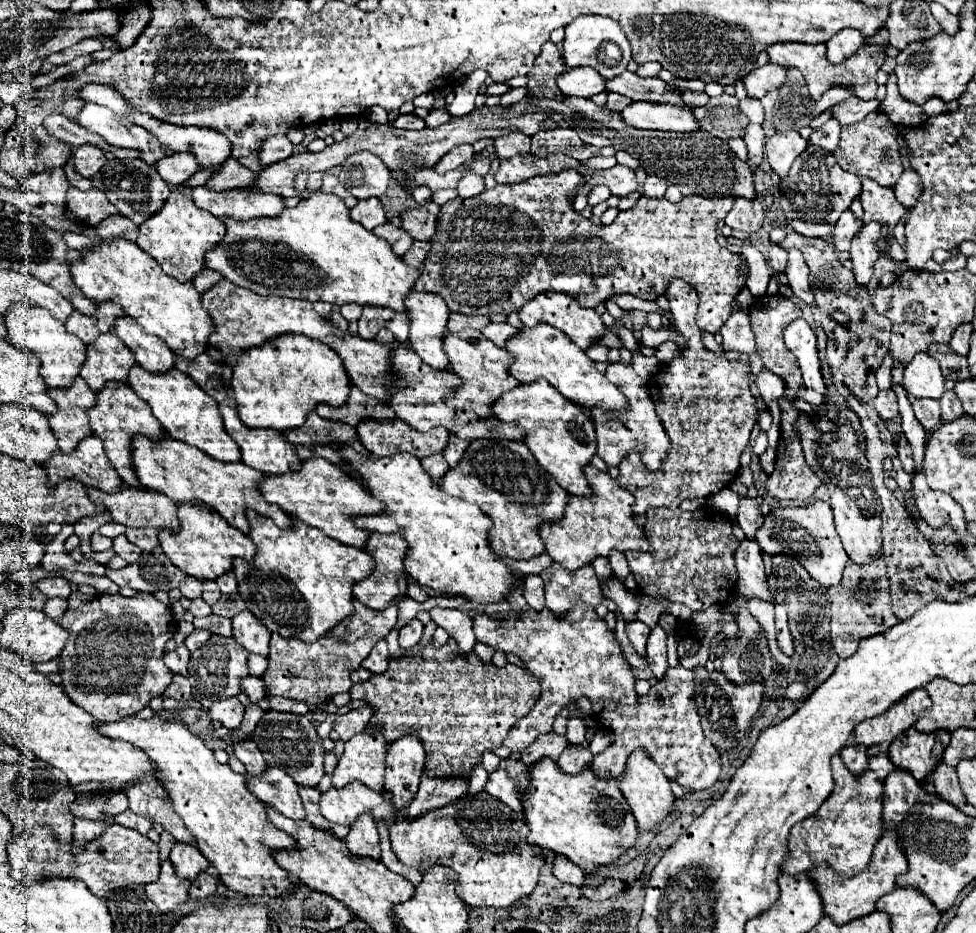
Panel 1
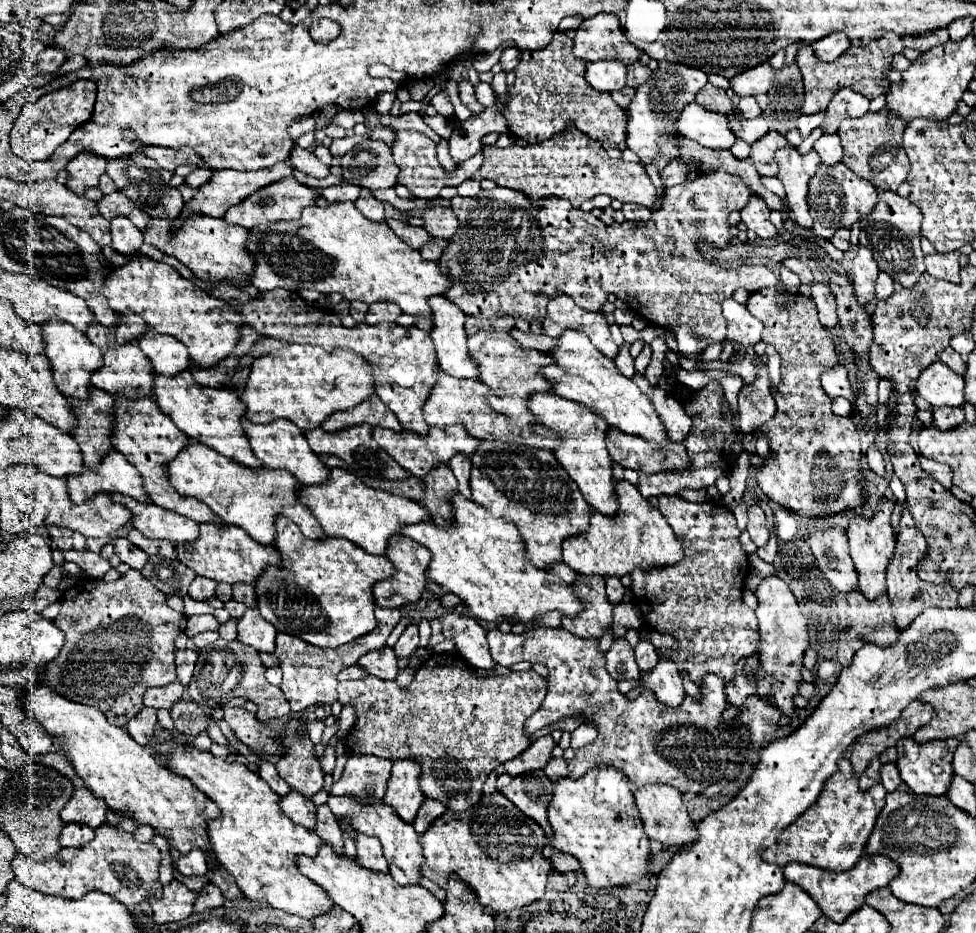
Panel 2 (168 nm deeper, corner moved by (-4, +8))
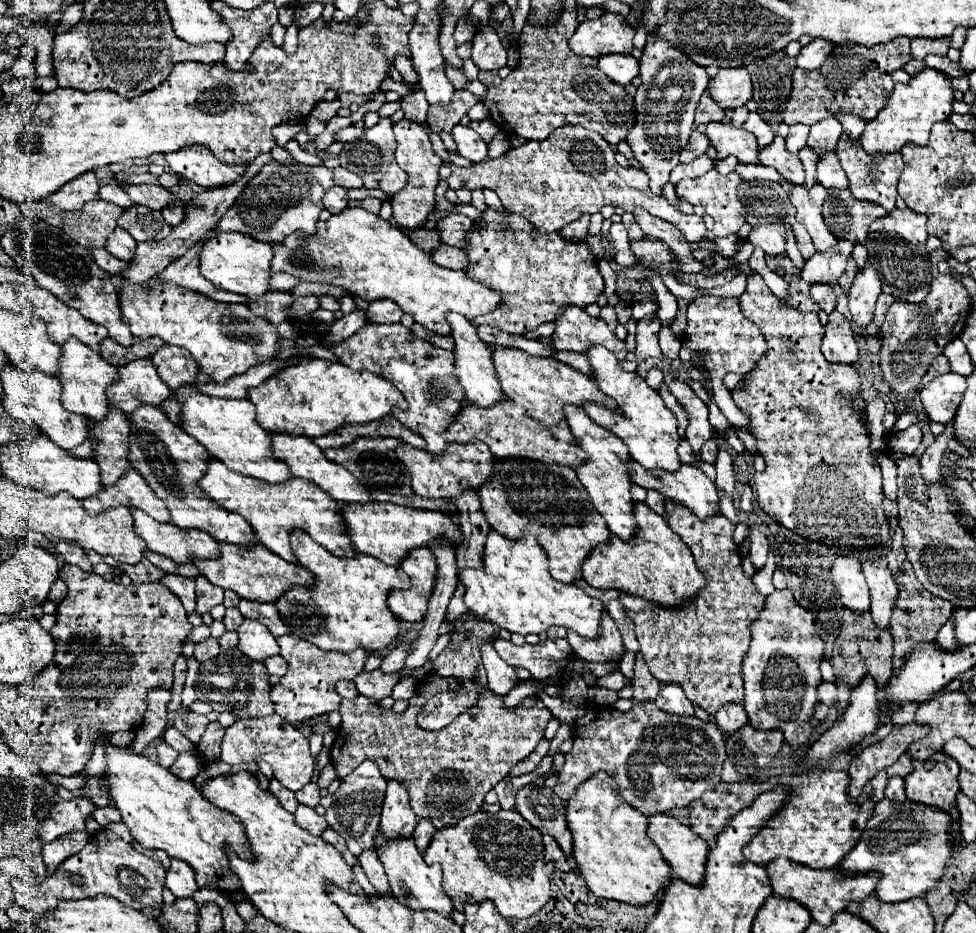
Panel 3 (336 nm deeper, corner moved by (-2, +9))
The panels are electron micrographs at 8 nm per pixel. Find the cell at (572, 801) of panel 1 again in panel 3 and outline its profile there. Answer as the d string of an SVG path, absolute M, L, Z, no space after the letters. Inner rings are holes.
M598 771L576 789L576 793L566 803L566 821L568 821L568 827L572 833L572 845L574 845L572 859L576 867L580 869L580 875L584 877L588 889L598 899L616 899L616 901L624 901L632 905L644 905L656 899L654 895L668 885L670 867L666 861L662 861L660 849L656 849L654 841L644 833L644 825L648 823L646 815L620 797L616 789L616 781L608 773Z

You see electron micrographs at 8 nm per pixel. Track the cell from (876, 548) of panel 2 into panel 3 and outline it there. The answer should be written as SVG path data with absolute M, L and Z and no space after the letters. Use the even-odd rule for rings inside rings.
M882 553L876 559L862 561L862 573L866 577L868 589L870 589L870 613L878 627L888 627L890 613L894 607L894 599L898 597L898 589L894 585L892 573L886 565L886 555Z

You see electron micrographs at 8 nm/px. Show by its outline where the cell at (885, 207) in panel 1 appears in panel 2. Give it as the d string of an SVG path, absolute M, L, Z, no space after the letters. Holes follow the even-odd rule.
M878 192L878 204L874 208L874 212L868 214L868 220L866 218L860 222L860 246L866 246L872 254L874 254L874 260L878 262L878 268L880 272L886 272L890 274L890 278L902 286L914 286L914 282L926 272L926 266L924 266L924 252L920 248L920 224L922 224L922 212L918 210L918 206L914 206L908 198L900 198L898 194L894 192Z

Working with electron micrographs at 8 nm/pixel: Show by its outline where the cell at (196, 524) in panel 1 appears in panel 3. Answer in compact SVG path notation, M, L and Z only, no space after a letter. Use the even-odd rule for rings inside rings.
M218 543L220 557L216 559L194 559L200 575L204 575L212 585L236 591L244 599L254 599L262 603L274 603L284 591L294 585L310 585L314 581L312 573L298 563L288 563L282 557L268 551L264 545L228 545Z

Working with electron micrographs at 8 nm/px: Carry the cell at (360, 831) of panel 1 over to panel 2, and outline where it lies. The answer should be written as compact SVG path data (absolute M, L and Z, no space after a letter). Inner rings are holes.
M356 834L356 848L358 848L358 864L374 870L374 872L388 872L388 862L382 856L382 846L378 838L370 838L366 834Z

